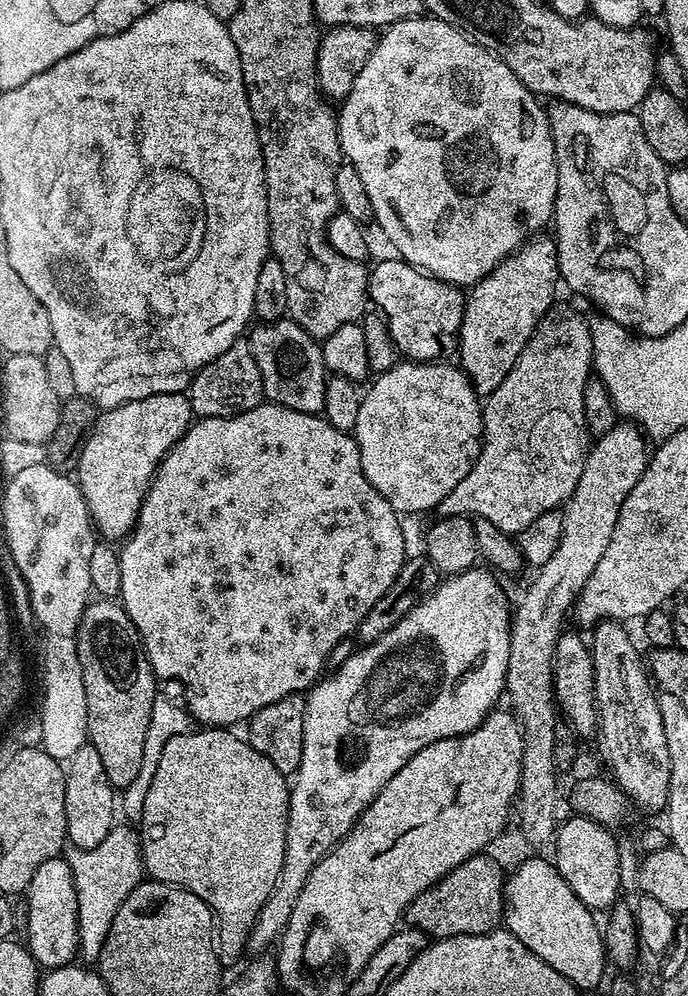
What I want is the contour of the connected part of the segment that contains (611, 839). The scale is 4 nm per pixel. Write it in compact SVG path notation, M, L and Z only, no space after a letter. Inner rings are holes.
M575 814L559 825L554 837L556 856L554 863L562 878L578 894L578 898L587 908L608 910L617 903L621 895L619 884L619 854L617 837L613 829L604 828L598 822L590 822L590 818L582 818Z

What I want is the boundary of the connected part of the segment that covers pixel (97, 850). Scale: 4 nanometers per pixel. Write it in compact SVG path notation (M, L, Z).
M113 826L110 834L106 834L106 838L102 838L98 846L69 851L66 859L72 871L78 898L78 938L80 939L78 952L81 957L85 956L86 959L92 960L88 962L96 962L99 961L100 951L106 942L106 934L110 934L110 922L114 922L114 914L118 906L122 906L122 902L126 902L128 895L145 879L144 859L140 856L140 842L133 829L131 832L128 828Z

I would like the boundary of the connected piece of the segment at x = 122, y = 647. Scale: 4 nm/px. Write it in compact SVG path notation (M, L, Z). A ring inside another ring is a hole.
M96 598L89 603L88 608L82 614L80 625L76 631L76 653L78 654L78 662L82 666L82 682L86 686L88 743L94 746L94 750L98 750L98 754L102 754L102 767L106 769L106 778L112 783L113 789L122 790L126 786L130 786L130 782L134 782L134 778L138 778L138 770L142 770L142 750L146 750L146 729L150 727L150 710L154 710L154 702L158 695L158 689L156 689L158 678L152 672L150 662L146 658L146 650L142 646L142 638L134 626L134 622L130 622L123 604L115 599Z

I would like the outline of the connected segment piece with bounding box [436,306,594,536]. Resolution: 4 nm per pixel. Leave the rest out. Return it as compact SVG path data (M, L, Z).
M554 306L548 313L540 319L539 326L534 330L534 334L530 338L530 342L526 342L526 346L522 350L522 354L518 354L518 362L514 362L514 366L510 370L510 374L506 374L506 378L502 378L502 386L498 386L498 390L494 390L482 404L483 414L483 434L481 440L480 452L475 460L474 466L470 472L466 474L458 485L454 486L454 490L450 492L439 503L436 509L437 515L444 519L454 516L471 516L484 517L488 522L494 523L494 526L511 536L518 536L524 532L526 526L530 526L535 518L540 517L546 512L555 511L571 499L573 491L577 488L578 479L582 476L582 466L584 465L588 449L588 435L585 428L584 409L582 400L584 391L588 385L590 377L593 375L592 366L592 339L590 338L590 326L587 319L582 315L579 316L572 308L560 308Z

